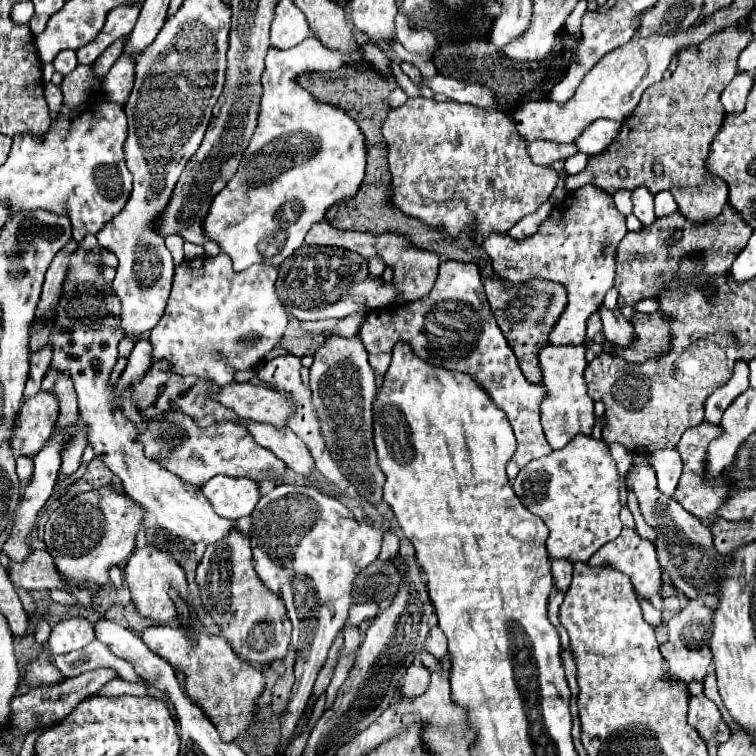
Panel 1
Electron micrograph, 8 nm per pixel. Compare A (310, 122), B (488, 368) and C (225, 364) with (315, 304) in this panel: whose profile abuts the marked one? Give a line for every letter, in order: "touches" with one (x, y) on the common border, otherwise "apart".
A: touches (289, 256)
B: touches (383, 306)
C: touches (278, 295)

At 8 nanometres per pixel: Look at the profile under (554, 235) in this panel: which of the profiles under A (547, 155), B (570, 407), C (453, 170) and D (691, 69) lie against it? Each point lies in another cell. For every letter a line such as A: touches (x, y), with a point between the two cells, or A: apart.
A: apart
B: touches (567, 345)
C: touches (493, 232)
D: touches (592, 184)

